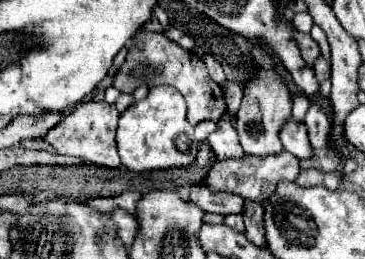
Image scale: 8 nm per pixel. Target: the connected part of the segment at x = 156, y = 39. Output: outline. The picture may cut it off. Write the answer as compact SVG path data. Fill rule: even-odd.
M137 32L135 36L135 42L133 46L129 48L129 54L127 54L127 60L125 64L121 66L121 70L117 72L115 76L115 82L113 86L119 88L121 92L125 94L133 94L133 90L141 84L141 82L149 82L149 86L155 86L155 84L169 84L169 86L175 86L185 102L187 102L187 120L197 126L199 122L203 120L213 120L217 122L221 118L221 114L225 112L225 96L223 96L223 90L219 84L215 84L209 74L207 74L207 68L203 64L203 60L199 56L195 56L193 52L189 50L183 50L179 44L171 42L167 36L163 34L157 34L157 32ZM137 64L147 64L149 72L145 76L139 76L135 78L133 76L133 70Z

